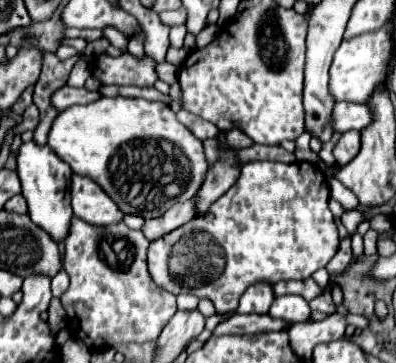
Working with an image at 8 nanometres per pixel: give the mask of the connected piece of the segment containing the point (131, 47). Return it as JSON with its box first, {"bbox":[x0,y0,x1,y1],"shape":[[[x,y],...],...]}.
{"bbox":[127,30,145,58],"shape":[[[139,30],[139,34],[137,34],[135,38],[131,38],[129,44],[127,44],[127,50],[129,50],[133,56],[137,56],[137,58],[141,58],[141,56],[145,54],[145,52],[143,52],[143,40],[145,40],[145,32]]]}

